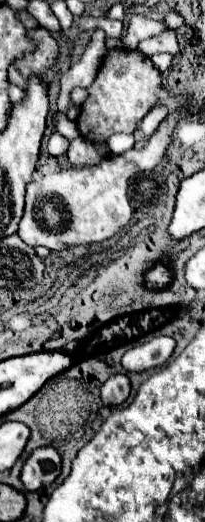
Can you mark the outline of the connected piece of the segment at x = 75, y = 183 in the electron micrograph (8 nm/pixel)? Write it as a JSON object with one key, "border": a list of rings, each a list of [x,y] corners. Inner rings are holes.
{"border":[[[185,111],[169,115],[147,145],[141,151],[127,151],[123,155],[111,155],[93,167],[69,167],[41,179],[35,179],[27,185],[25,213],[19,223],[17,235],[31,247],[43,245],[51,251],[61,251],[73,245],[99,243],[113,237],[121,227],[131,219],[131,205],[127,201],[127,181],[137,171],[153,169],[165,155],[169,137],[179,119],[185,117]]]}

